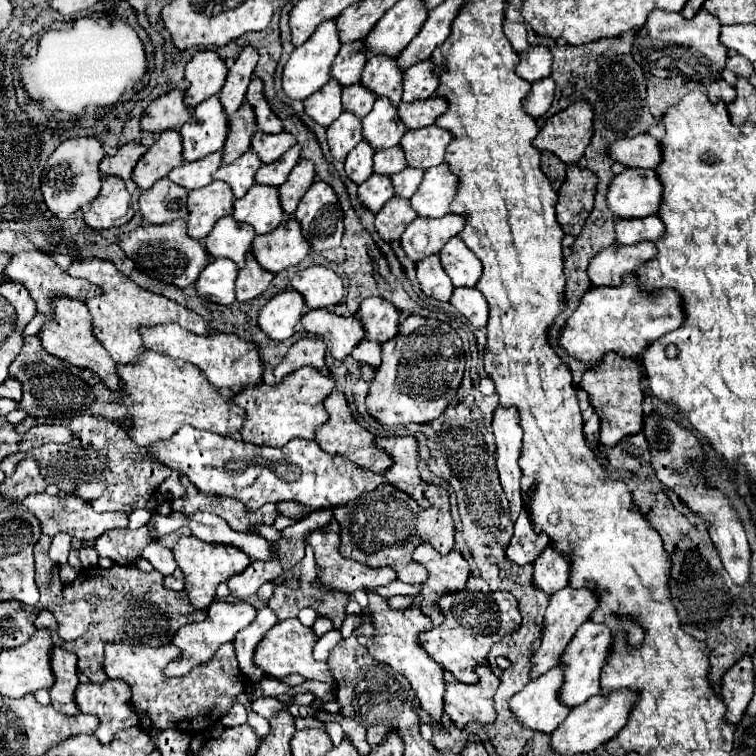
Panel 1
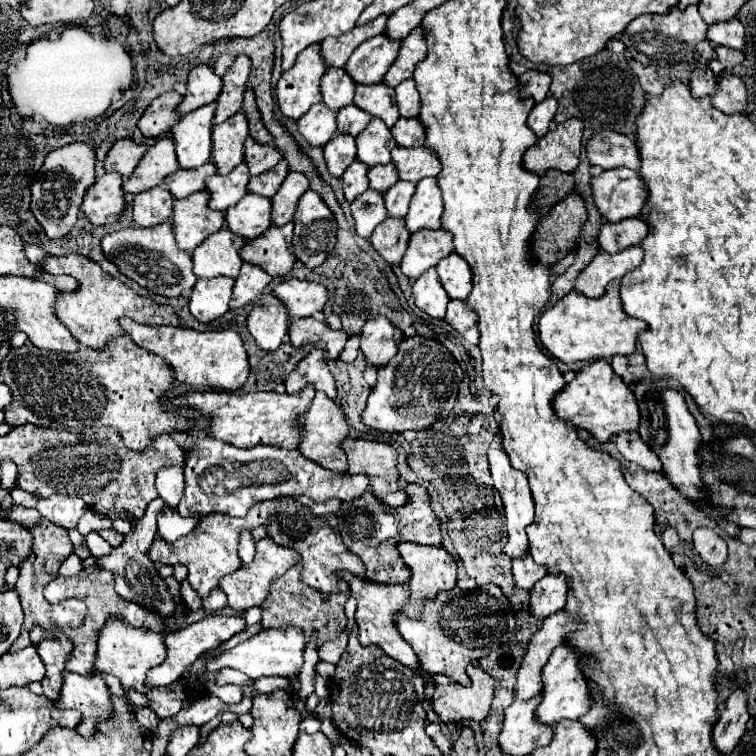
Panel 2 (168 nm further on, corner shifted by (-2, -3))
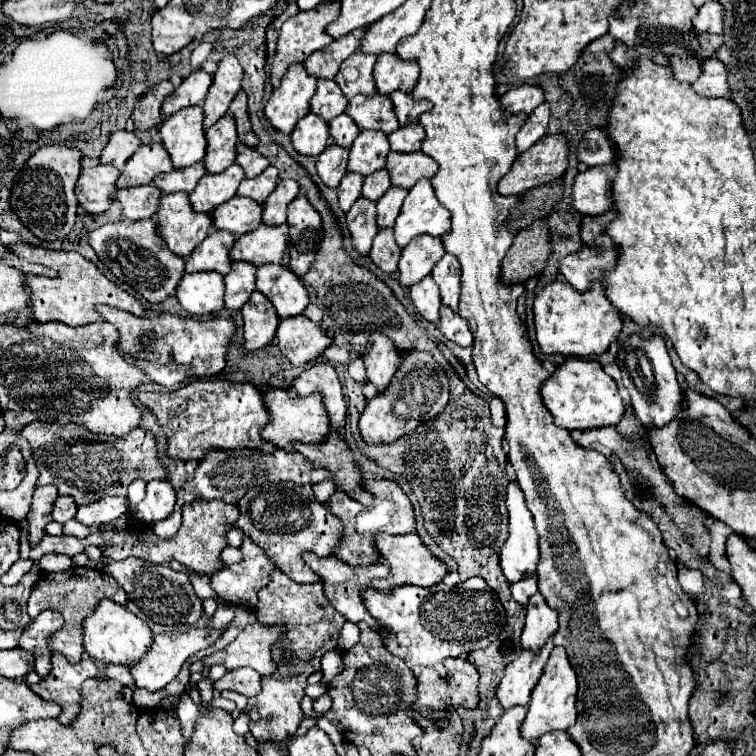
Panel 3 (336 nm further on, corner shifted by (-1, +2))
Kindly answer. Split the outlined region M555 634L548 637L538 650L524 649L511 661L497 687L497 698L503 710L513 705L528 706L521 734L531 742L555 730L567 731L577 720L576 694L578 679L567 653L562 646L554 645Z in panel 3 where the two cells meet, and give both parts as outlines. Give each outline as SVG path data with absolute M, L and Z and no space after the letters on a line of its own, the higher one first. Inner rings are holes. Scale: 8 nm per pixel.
M555 634L550 635L538 650L524 649L507 665L496 694L503 710L513 705L528 706L531 692L544 671L550 651L556 646L554 637Z
M562 646L550 651L544 671L531 692L527 716L523 720L521 734L531 742L537 742L541 736L555 730L567 731L577 720L576 694L578 679L567 653Z

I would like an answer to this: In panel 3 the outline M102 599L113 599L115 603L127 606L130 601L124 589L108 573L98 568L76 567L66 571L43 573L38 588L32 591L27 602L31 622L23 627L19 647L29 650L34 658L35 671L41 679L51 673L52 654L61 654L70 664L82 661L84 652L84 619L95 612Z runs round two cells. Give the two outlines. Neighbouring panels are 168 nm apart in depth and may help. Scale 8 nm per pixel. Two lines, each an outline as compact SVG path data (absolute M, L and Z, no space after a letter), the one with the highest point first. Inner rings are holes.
M72 565L66 571L43 573L38 588L32 591L27 602L27 611L31 620L37 618L43 610L53 610L61 613L64 624L63 628L57 631L52 638L49 638L48 645L52 654L61 654L70 664L82 661L81 655L84 652L84 619L95 612L97 605L102 599L113 599L115 603L127 606L130 601L124 589L108 573L98 568L76 567Z
M53 610L41 611L37 618L23 627L19 638L19 647L29 650L34 658L35 671L41 679L46 679L51 673L52 651L48 641L63 628L64 619L61 613Z

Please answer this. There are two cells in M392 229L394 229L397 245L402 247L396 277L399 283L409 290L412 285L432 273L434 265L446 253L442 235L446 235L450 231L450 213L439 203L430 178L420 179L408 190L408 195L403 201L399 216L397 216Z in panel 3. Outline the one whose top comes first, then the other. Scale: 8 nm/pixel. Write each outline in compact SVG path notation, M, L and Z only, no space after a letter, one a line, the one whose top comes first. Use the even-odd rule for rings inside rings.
M430 178L420 179L408 190L392 229L402 248L417 235L442 237L450 231L450 213L439 203Z
M428 234L417 235L402 248L396 277L399 283L409 290L423 277L432 273L437 261L445 256L442 237L433 237Z

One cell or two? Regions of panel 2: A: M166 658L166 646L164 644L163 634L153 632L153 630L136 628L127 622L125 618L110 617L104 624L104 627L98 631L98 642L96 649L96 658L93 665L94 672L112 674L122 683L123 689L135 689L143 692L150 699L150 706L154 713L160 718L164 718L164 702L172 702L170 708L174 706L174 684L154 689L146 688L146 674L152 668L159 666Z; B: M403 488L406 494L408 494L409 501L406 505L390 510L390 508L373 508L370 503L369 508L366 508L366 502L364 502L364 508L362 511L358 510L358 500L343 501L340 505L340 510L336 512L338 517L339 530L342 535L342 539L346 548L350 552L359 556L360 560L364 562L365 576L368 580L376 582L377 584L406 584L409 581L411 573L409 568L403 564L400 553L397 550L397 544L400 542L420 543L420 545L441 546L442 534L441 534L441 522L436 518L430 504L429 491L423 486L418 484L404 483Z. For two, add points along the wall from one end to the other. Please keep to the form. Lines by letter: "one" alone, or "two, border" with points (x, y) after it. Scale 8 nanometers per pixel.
A: one
B: one

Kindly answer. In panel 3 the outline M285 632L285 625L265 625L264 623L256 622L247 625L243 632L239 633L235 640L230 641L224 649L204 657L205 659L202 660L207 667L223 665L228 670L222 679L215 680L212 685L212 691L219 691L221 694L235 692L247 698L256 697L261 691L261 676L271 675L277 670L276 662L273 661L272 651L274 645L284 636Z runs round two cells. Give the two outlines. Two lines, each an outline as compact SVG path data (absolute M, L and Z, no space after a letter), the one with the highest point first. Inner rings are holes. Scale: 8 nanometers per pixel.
M256 622L247 625L224 649L204 657L203 663L207 667L223 665L227 670L249 667L261 676L271 675L277 670L272 651L285 632L286 626L282 624Z
M249 667L228 670L224 677L215 680L212 691L219 691L221 694L235 692L247 698L256 697L261 691L261 675Z

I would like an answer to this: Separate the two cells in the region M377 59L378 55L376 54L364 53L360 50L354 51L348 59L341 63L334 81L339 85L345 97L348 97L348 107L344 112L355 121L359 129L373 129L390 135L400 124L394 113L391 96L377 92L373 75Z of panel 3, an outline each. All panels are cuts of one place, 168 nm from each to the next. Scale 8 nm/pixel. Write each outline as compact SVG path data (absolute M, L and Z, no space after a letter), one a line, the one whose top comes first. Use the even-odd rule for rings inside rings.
M358 50L341 63L334 81L345 97L351 98L358 94L371 96L377 92L373 75L377 59L376 54Z
M379 92L371 96L358 94L348 98L348 107L344 112L362 130L373 129L390 135L400 126L391 96Z

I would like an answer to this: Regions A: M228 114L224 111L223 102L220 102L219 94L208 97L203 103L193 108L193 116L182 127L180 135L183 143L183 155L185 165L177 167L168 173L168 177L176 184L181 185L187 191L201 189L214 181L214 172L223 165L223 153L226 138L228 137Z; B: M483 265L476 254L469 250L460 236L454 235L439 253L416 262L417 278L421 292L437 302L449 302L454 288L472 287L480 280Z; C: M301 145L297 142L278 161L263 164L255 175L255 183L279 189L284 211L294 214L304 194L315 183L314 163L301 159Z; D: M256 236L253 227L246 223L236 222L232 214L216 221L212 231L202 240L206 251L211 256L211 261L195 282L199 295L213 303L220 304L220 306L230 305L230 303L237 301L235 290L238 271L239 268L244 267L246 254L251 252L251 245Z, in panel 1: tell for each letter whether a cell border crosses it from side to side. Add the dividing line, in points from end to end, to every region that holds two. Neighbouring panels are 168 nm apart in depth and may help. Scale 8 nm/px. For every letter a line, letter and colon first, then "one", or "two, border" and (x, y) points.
A: two, border (220, 151), (217, 150), (201, 158), (186, 162)
B: two, border (439, 253), (440, 265), (455, 287)
C: two, border (300, 158), (289, 171), (285, 180), (277, 187)
D: two, border (211, 258), (227, 257), (238, 268)

